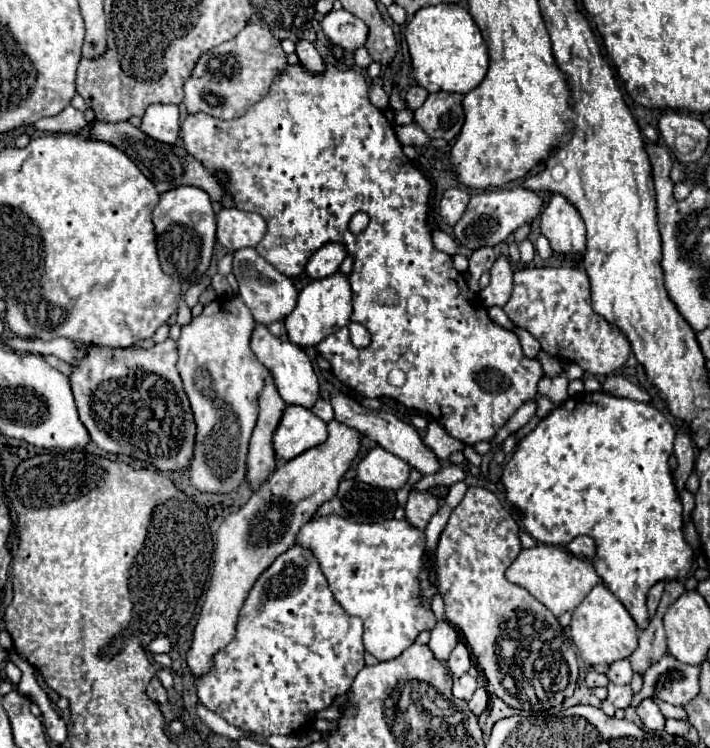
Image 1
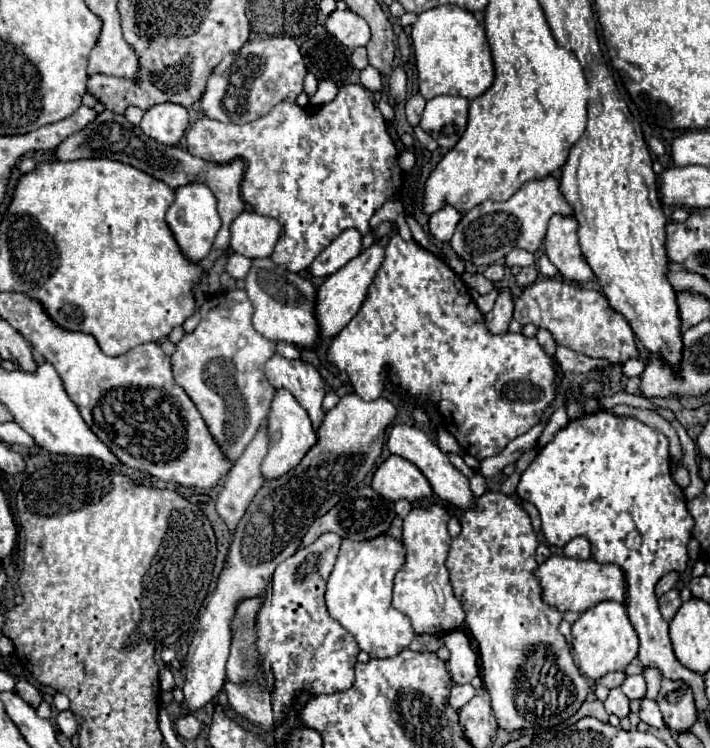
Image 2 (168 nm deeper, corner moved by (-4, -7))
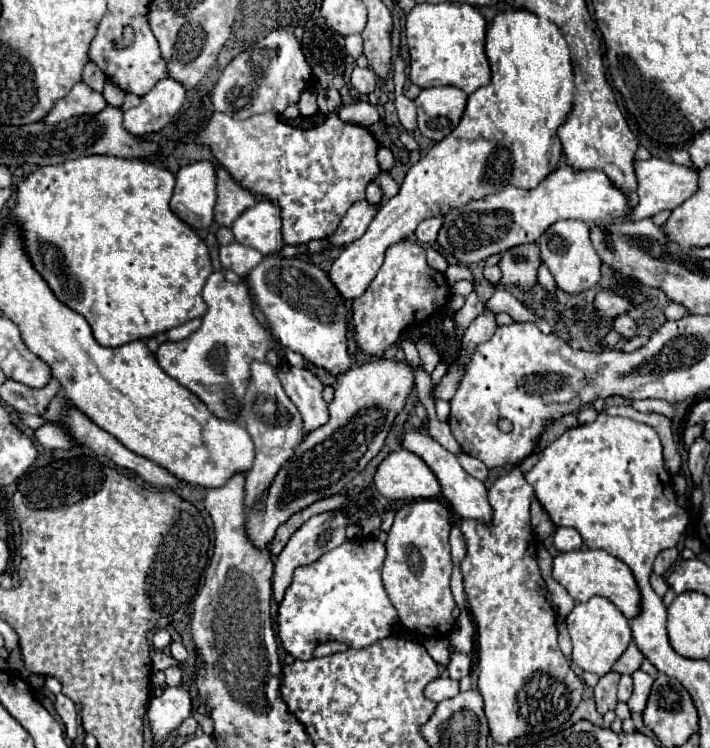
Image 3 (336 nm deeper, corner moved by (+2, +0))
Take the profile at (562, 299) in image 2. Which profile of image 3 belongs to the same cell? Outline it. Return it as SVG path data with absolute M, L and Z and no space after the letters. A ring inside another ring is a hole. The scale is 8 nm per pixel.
M621 315L621 317L617 317L617 319L613 321L613 329L615 329L623 339L631 339L631 337L635 335L635 331L637 331L637 325L635 325L635 321L633 321L629 315Z

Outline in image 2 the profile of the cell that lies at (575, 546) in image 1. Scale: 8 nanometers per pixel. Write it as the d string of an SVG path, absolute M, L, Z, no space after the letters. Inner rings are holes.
M573 538L571 542L565 544L563 548L565 556L569 558L575 558L575 560L589 560L591 558L591 546L589 546L589 540L587 538Z

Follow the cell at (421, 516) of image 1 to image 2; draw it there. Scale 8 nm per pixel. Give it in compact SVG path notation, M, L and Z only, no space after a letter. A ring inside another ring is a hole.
M433 504L427 508L413 508L403 520L403 546L405 546L405 564L395 574L393 584L393 606L407 614L415 634L447 634L465 622L465 610L455 598L449 570L445 566L451 536L447 530L449 514L445 508Z

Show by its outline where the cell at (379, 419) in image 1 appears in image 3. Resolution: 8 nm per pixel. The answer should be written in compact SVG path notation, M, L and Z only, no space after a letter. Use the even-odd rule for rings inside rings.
M405 431L401 435L401 445L403 449L419 455L427 467L435 473L439 485L441 485L441 495L451 503L451 507L455 509L455 513L463 519L477 519L483 523L491 521L491 507L487 501L487 489L483 485L483 481L471 477L457 461L457 457L453 453L449 453L447 449L443 449L431 435L425 435L421 431Z

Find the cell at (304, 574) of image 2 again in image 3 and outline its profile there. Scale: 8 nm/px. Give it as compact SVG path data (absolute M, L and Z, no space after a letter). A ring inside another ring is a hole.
M321 513L321 515L315 515L311 517L303 527L299 527L289 543L285 545L285 549L277 555L277 561L275 561L275 575L273 575L273 599L275 603L279 605L281 603L281 597L285 595L285 589L289 587L289 581L293 581L293 573L295 569L299 569L301 565L311 565L313 561L317 561L317 557L325 555L327 551L339 547L343 541L345 541L345 527L347 523L359 523L361 515L355 513L353 519L347 519L343 513Z

